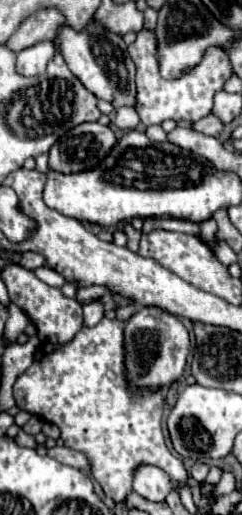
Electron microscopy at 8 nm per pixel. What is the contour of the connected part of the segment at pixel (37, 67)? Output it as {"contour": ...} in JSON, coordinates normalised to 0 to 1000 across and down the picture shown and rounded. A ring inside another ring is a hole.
{"contour":[[[169,80],[70,103],[70,142],[95,150],[145,150],[186,138],[202,115],[227,107],[219,80]]]}

